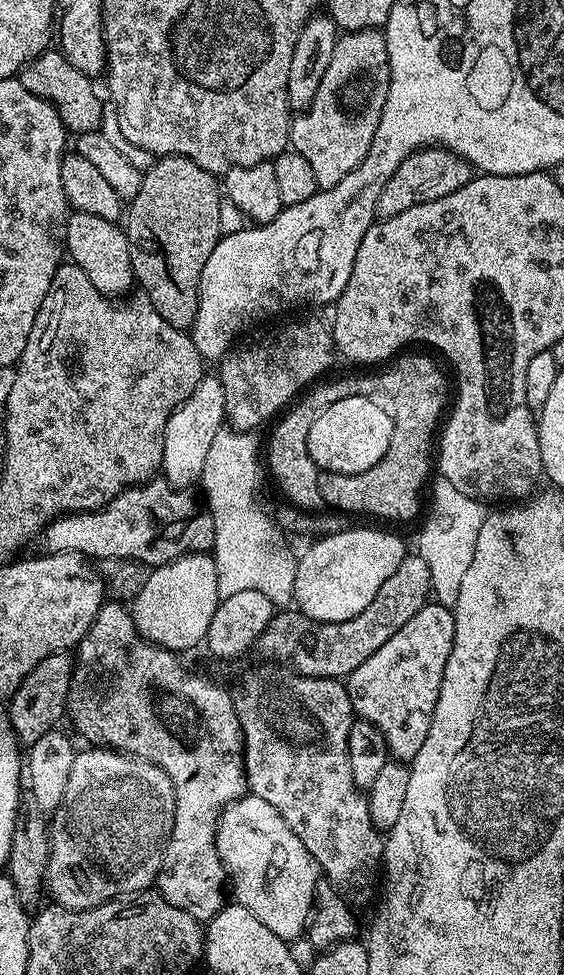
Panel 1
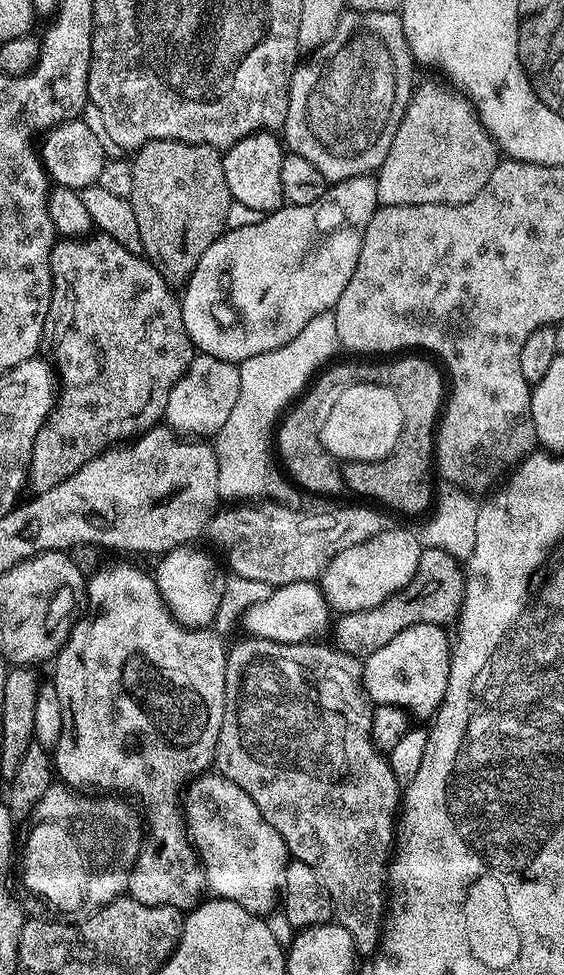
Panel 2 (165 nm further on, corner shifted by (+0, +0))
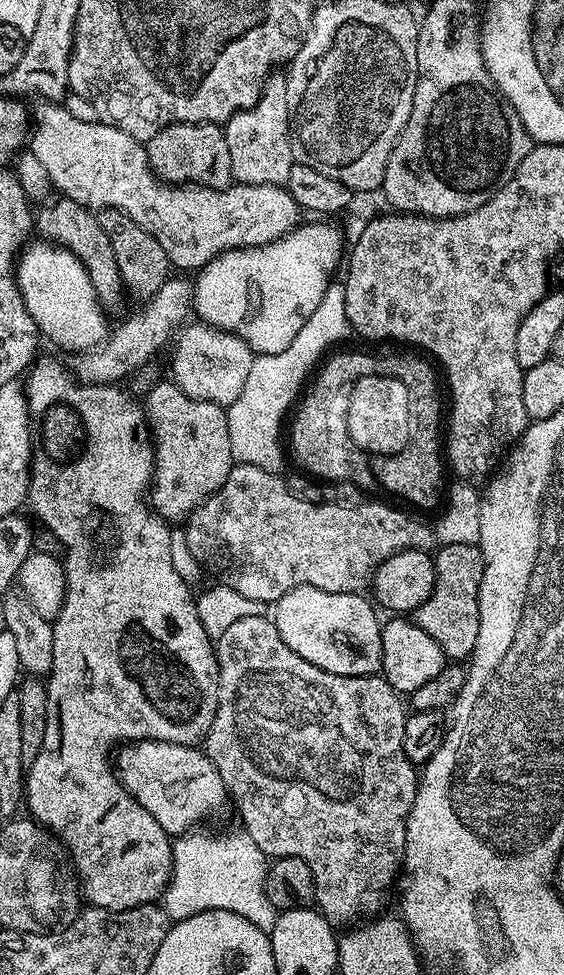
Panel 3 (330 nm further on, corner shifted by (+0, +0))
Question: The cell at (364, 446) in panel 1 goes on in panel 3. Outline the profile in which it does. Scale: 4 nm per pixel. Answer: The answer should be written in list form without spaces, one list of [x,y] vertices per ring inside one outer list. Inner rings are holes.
[[[362,377],[349,400],[348,437],[373,457],[393,456],[410,438],[409,407],[410,394],[402,382],[393,377]]]

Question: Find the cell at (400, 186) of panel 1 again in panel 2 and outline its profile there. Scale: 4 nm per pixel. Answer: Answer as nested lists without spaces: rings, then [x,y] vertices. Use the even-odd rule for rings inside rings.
[[[451,83],[446,84],[424,84],[415,89],[408,103],[408,108],[404,112],[402,122],[398,126],[398,134],[394,134],[394,142],[390,142],[390,150],[382,162],[379,172],[375,173],[376,193],[380,199],[381,205],[389,204],[390,206],[410,206],[411,204],[461,204],[470,202],[486,182],[490,182],[490,174],[499,166],[502,159],[501,149],[498,147],[496,140],[489,132],[487,125],[481,120],[479,112],[476,111],[476,105],[463,91],[457,90]]]

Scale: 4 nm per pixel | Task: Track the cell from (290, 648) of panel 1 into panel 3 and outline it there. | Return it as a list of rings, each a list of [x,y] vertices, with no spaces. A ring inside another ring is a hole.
[[[445,544],[439,549],[440,553],[435,553],[434,563],[436,565],[436,581],[434,590],[422,606],[418,606],[414,613],[414,623],[444,651],[445,657],[452,662],[464,662],[472,655],[478,642],[478,626],[480,625],[480,587],[482,586],[482,574],[484,573],[484,555],[480,552],[479,544],[463,544],[454,546]]]

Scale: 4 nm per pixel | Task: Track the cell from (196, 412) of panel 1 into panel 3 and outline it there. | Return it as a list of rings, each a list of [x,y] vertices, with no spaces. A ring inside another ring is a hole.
[[[203,322],[195,323],[189,323],[175,337],[171,379],[186,394],[190,394],[190,398],[221,406],[233,404],[238,394],[242,394],[242,386],[246,386],[246,374],[250,374],[254,359],[252,348],[241,336],[232,332],[224,332],[221,328]]]

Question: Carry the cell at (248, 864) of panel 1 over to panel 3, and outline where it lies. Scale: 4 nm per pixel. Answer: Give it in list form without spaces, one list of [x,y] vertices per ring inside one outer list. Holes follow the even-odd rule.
[[[137,740],[121,748],[124,749],[114,756],[120,783],[169,837],[175,838],[193,829],[208,808],[216,808],[226,800],[224,783],[214,762],[199,747],[171,744],[169,740]]]

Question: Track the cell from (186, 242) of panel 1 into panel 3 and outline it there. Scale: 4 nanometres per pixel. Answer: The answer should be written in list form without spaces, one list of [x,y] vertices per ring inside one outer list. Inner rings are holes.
[[[168,124],[146,142],[148,161],[161,180],[173,184],[202,184],[206,188],[227,188],[233,183],[230,146],[226,146],[224,130],[218,124]]]

